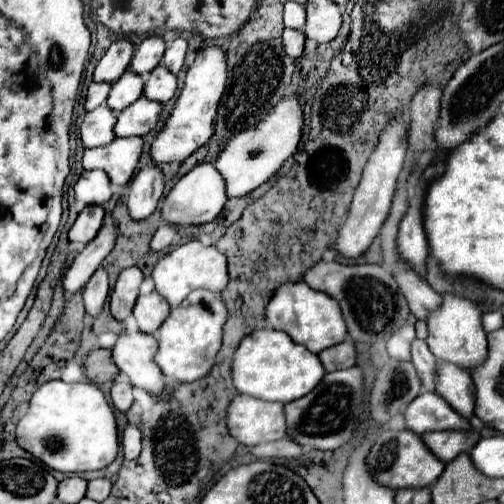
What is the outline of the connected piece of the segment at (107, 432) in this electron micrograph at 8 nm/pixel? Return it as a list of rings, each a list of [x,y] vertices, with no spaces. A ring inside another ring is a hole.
[[[50,380],[32,394],[28,412],[16,426],[16,442],[46,466],[80,466],[64,468],[66,472],[100,470],[118,454],[116,418],[102,390],[94,384],[66,384],[62,380]]]

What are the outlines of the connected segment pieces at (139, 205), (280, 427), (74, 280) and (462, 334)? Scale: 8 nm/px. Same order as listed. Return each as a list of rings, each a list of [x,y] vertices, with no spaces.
[[[142,168],[136,178],[130,182],[130,194],[126,198],[128,214],[132,220],[144,220],[148,218],[164,192],[164,174],[156,168]]]
[[[238,394],[228,406],[226,424],[228,432],[244,446],[280,440],[286,436],[284,404]]]
[[[102,228],[98,232],[98,236],[88,246],[84,246],[82,252],[76,254],[74,262],[70,264],[70,268],[66,270],[64,280],[62,280],[62,288],[64,288],[66,298],[74,296],[78,290],[84,288],[84,284],[90,280],[94,270],[112,252],[114,242],[116,242],[116,230],[114,228]]]
[[[442,294],[442,304],[430,312],[428,320],[428,346],[438,360],[454,362],[466,370],[476,368],[486,358],[486,332],[482,326],[482,310],[470,298],[458,294]]]

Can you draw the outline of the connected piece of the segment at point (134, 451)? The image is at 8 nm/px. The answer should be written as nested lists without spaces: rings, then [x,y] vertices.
[[[126,426],[124,434],[122,434],[122,450],[124,450],[124,458],[126,460],[134,460],[140,456],[140,448],[142,448],[142,434],[136,426]]]

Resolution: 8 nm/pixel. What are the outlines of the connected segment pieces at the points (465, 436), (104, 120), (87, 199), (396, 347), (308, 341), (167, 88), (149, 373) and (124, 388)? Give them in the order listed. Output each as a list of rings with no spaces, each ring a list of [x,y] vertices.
[[[464,430],[464,432],[426,432],[422,436],[424,444],[438,456],[442,462],[454,460],[460,452],[470,450],[478,440],[480,432]]]
[[[106,104],[88,112],[80,126],[80,138],[84,148],[98,148],[110,144],[116,138],[114,124],[116,124],[116,112],[112,112]]]
[[[102,170],[82,172],[78,182],[74,184],[74,196],[78,202],[84,202],[86,206],[102,206],[112,198],[108,176]]]
[[[410,322],[404,324],[404,328],[400,328],[400,332],[394,332],[388,340],[386,340],[386,348],[388,354],[394,360],[410,360],[410,344],[414,340],[414,326]]]
[[[302,280],[288,282],[276,288],[276,292],[272,294],[272,300],[268,300],[266,304],[266,322],[276,330],[286,332],[294,342],[306,346],[314,354],[334,344],[340,344],[348,336],[346,324],[336,300],[332,300],[324,292],[316,292],[314,288],[308,288],[308,284],[304,284]]]
[[[158,66],[150,72],[148,82],[144,84],[144,98],[166,104],[176,92],[176,76],[168,72],[164,66]]]
[[[122,332],[112,348],[112,360],[134,386],[144,388],[148,394],[160,396],[164,390],[162,372],[154,362],[158,350],[156,338],[144,332]]]
[[[114,384],[112,386],[112,404],[120,410],[120,412],[128,412],[134,398],[132,398],[132,386],[130,384]]]

